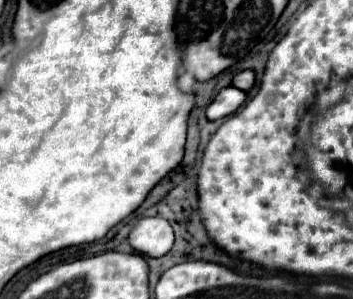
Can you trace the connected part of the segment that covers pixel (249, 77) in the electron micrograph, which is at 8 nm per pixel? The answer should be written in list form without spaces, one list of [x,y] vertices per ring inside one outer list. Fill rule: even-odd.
[[[246,69],[246,71],[240,71],[240,73],[234,77],[232,85],[234,85],[234,87],[240,87],[242,91],[248,91],[248,89],[254,85],[254,81],[256,81],[256,73],[254,73],[252,69]]]

